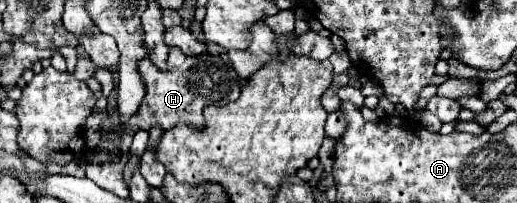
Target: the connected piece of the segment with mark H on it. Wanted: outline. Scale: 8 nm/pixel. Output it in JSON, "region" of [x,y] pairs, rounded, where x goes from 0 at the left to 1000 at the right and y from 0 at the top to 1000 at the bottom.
{"region":[[[329,241],[325,330],[309,350],[290,271],[271,291],[267,360],[279,399],[279,498],[271,517],[267,567],[279,576],[279,626],[313,626],[317,645],[333,635],[340,606],[360,596],[371,626],[395,626],[391,537],[398,517],[437,517],[441,498],[456,498],[464,478],[464,379],[449,340],[445,300],[433,281],[410,281],[406,261],[391,261],[379,281],[352,271],[344,241]]]}

